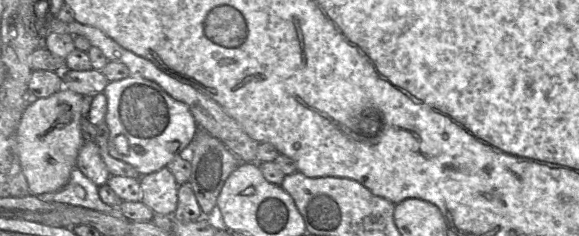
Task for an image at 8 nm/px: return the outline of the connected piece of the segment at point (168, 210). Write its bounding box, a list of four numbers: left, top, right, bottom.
[139,167,179,214]

